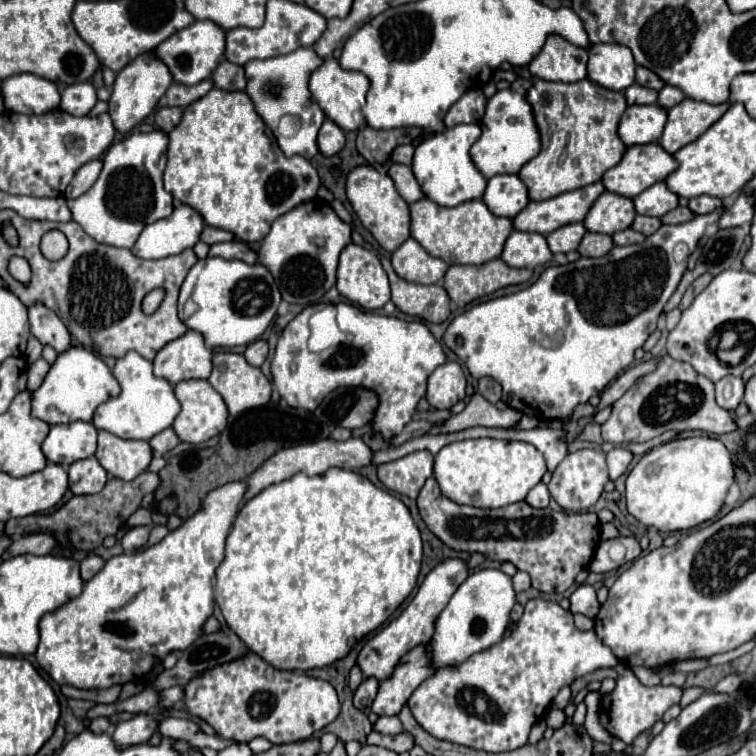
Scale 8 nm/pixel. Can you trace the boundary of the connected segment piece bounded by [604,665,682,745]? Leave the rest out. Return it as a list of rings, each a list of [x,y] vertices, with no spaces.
[[[618,665],[616,671],[620,673],[614,691],[608,695],[610,697],[610,709],[608,709],[608,721],[604,725],[604,729],[612,735],[622,739],[626,745],[630,745],[634,741],[634,737],[646,729],[650,729],[658,719],[662,719],[662,715],[666,713],[668,707],[680,703],[680,695],[682,689],[680,687],[664,687],[664,685],[656,685],[656,687],[646,687],[642,685],[634,673],[630,669],[626,669],[624,665]]]

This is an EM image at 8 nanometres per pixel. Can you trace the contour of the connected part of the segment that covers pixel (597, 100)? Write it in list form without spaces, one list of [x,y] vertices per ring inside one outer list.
[[[538,79],[532,85],[532,89],[528,91],[528,101],[534,109],[534,119],[536,119],[536,125],[538,125],[538,131],[542,137],[542,149],[540,149],[538,157],[528,161],[518,173],[518,177],[528,187],[530,201],[552,199],[560,193],[574,191],[574,189],[586,187],[590,183],[596,183],[602,179],[602,175],[610,167],[614,167],[622,159],[626,145],[618,137],[618,123],[620,123],[624,109],[628,107],[622,91],[604,89],[596,83],[592,83],[590,79],[582,79],[578,83],[548,83],[548,81]]]

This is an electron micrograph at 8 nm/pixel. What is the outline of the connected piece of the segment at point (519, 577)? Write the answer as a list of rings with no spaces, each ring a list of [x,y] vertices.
[[[518,571],[518,573],[512,577],[512,581],[514,581],[514,591],[516,591],[516,593],[530,589],[530,575],[528,575],[526,571]]]

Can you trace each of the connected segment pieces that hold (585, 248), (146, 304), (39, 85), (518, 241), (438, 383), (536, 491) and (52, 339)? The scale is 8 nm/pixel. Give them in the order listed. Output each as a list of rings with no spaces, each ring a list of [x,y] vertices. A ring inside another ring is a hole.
[[[586,233],[584,239],[580,241],[578,253],[582,257],[604,257],[610,249],[614,247],[612,239],[602,233]]]
[[[157,288],[148,293],[142,301],[142,309],[146,314],[152,314],[159,307],[165,296],[164,289]]]
[[[24,73],[2,81],[2,99],[6,111],[40,115],[58,109],[60,91],[52,81]]]
[[[512,231],[510,237],[504,243],[504,251],[502,251],[500,257],[510,267],[534,269],[538,265],[548,263],[552,259],[552,253],[548,249],[548,243],[546,243],[544,235]]]
[[[446,361],[428,377],[426,401],[436,409],[450,409],[464,399],[466,377],[456,361]]]
[[[538,483],[528,495],[526,495],[526,503],[532,505],[532,507],[548,507],[548,501],[550,501],[550,493],[548,493],[548,487],[544,483]]]
[[[34,303],[32,307],[28,307],[28,319],[32,335],[42,345],[50,345],[58,353],[70,347],[70,333],[54,311],[48,311],[48,307],[44,307],[42,303]]]

